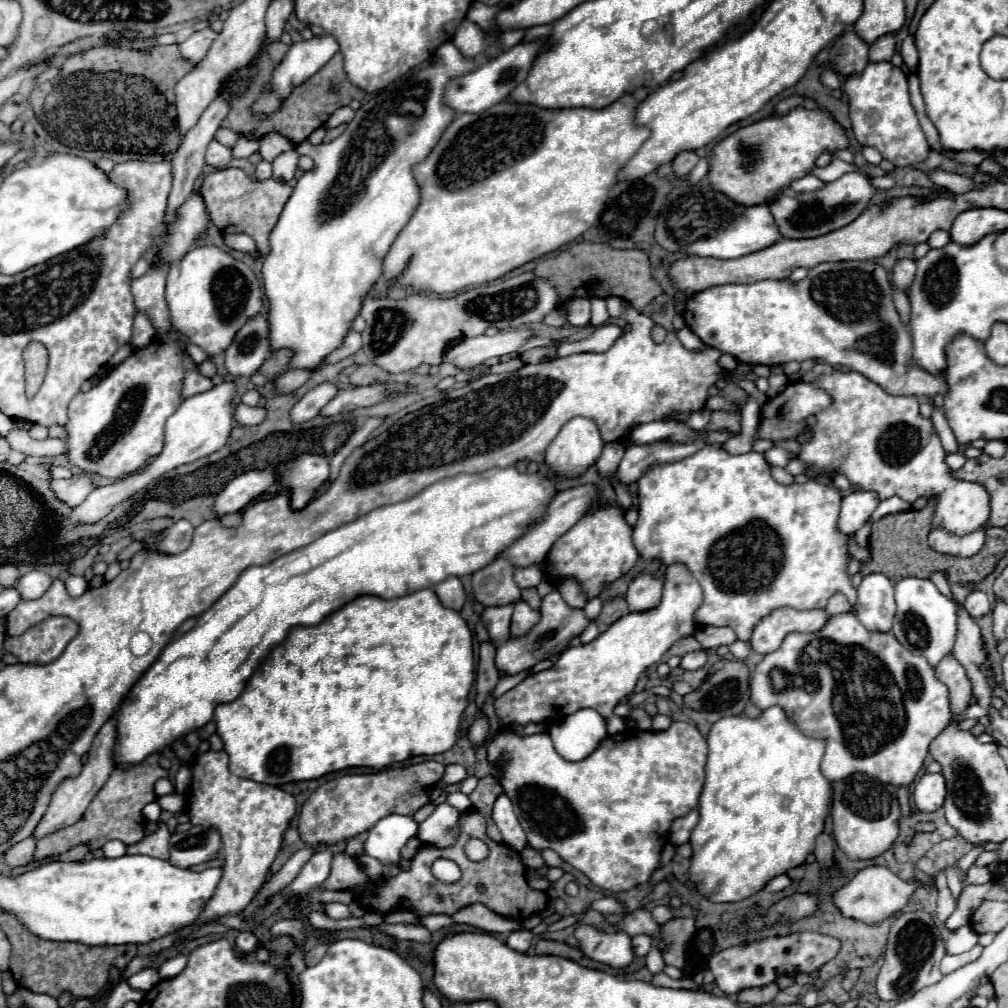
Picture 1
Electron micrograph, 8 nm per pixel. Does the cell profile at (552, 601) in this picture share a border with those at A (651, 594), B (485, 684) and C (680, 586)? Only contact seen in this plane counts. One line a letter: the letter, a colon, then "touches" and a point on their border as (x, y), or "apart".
A: apart
B: touches (494, 662)
C: touches (561, 652)

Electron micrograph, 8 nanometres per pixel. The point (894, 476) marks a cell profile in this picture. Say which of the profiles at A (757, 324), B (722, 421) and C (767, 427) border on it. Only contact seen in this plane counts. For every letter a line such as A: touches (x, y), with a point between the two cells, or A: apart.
A: touches (876, 383)
B: apart
C: touches (824, 392)

